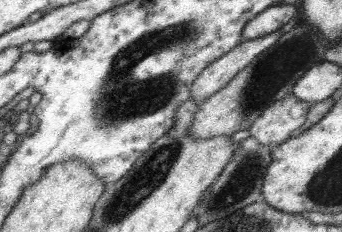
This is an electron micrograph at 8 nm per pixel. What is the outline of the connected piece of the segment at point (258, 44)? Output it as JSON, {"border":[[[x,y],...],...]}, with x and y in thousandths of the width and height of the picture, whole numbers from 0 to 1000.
{"border":[[[822,125],[751,168],[711,172],[664,228],[635,246],[599,297],[576,319],[558,379],[553,418],[564,435],[594,435],[623,409],[696,310],[705,306],[749,237],[775,224],[825,151]]]}

